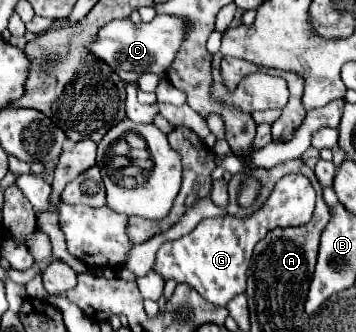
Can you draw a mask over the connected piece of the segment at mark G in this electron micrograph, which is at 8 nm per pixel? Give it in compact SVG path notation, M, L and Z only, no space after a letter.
M302 174L284 176L264 208L254 212L252 216L238 220L232 216L226 218L206 218L202 220L190 234L164 242L156 254L156 272L162 274L164 280L174 278L176 282L184 282L192 286L200 296L216 306L226 306L236 294L246 290L246 270L252 258L254 246L272 230L272 228L296 227L306 224L314 212L314 188Z

